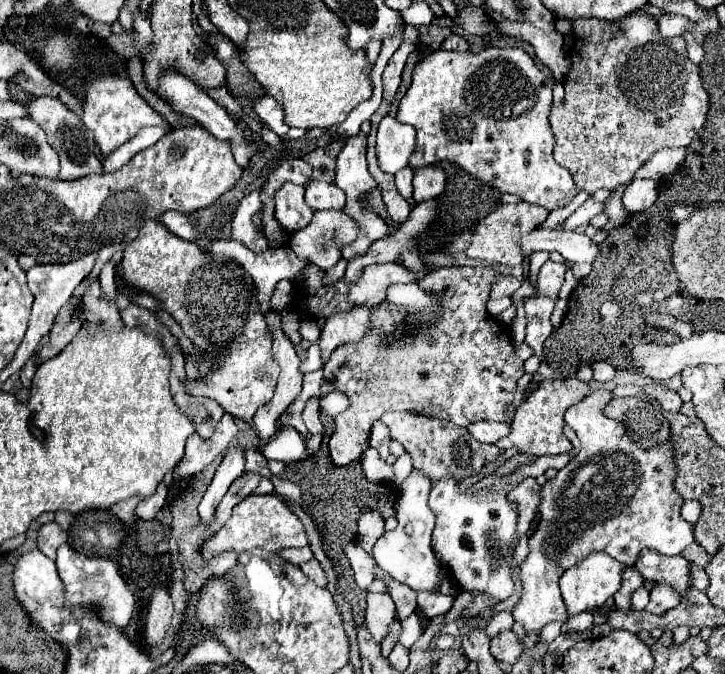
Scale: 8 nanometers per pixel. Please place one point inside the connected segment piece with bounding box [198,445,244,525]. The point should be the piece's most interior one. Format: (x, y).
(232, 466)

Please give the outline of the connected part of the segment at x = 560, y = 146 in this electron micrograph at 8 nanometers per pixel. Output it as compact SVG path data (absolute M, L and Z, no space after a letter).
M644 9L622 21L574 21L572 33L576 47L572 47L572 65L564 79L566 97L550 113L550 125L556 135L554 159L572 173L578 189L594 195L596 189L612 191L622 183L630 183L636 169L656 151L690 145L706 123L708 93L702 87L698 67L688 59L686 41L682 37L662 37L658 21Z

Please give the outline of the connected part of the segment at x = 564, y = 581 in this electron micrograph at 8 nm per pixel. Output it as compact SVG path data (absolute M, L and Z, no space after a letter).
M592 553L584 561L576 563L572 569L568 569L568 573L564 573L560 577L560 591L562 591L562 599L568 607L570 617L604 605L620 589L624 569L626 569L624 563L616 561L614 557L608 557L606 553Z

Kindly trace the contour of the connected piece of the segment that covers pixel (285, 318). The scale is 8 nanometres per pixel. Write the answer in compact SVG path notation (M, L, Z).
M282 311L280 315L282 315L282 329L284 329L284 333L290 337L290 341L292 341L294 345L298 345L298 343L302 341L302 337L300 337L300 333L298 333L300 317L298 317L296 313L292 313L292 311Z

